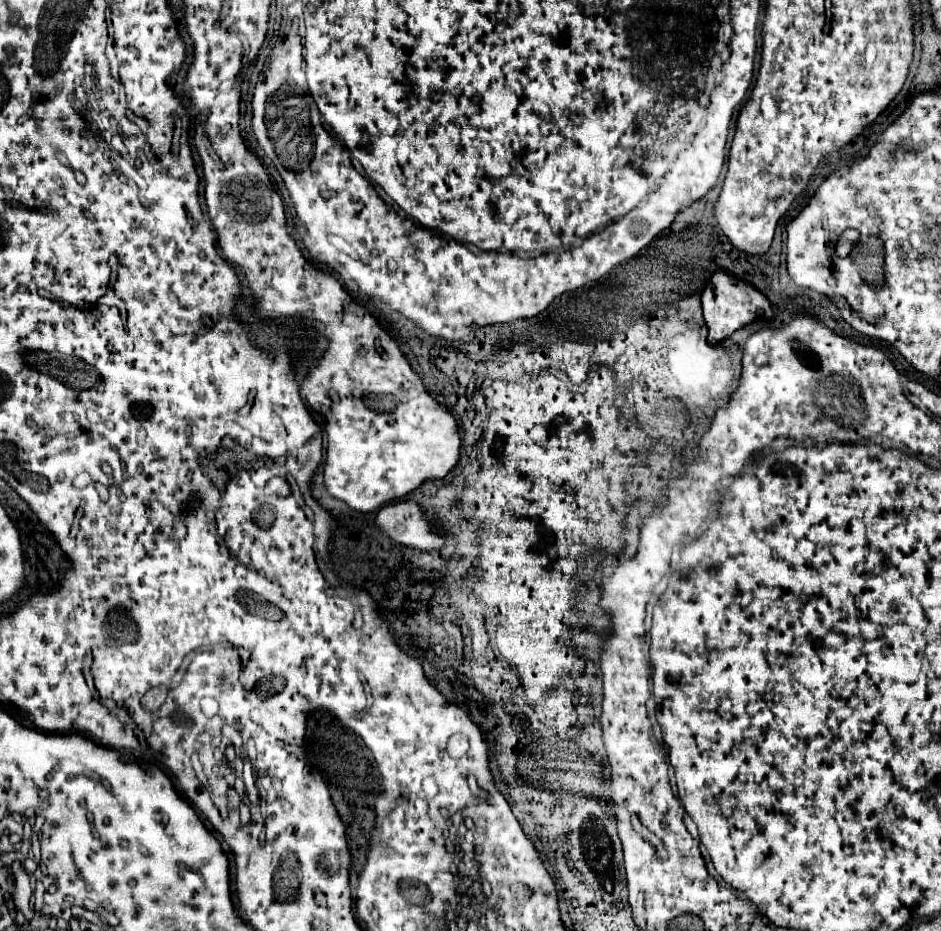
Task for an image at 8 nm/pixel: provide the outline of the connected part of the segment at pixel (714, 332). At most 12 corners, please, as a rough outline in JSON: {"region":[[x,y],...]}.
{"region":[[727,270],[701,294],[709,342],[773,318],[771,302]]}

